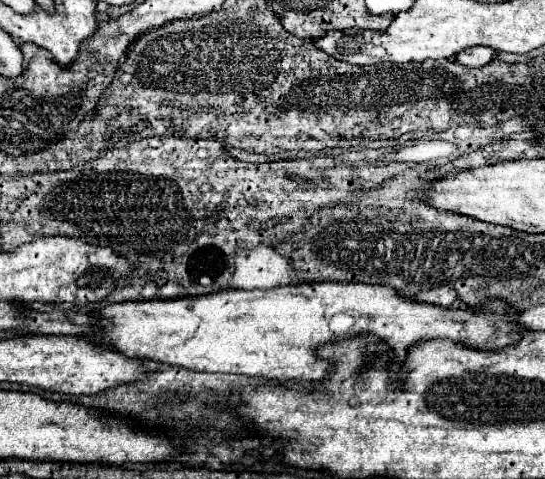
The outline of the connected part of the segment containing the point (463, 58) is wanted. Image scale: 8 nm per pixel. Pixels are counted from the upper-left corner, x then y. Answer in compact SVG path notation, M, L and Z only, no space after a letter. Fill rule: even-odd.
M467 48L457 54L457 62L467 68L483 68L493 58L493 48Z

